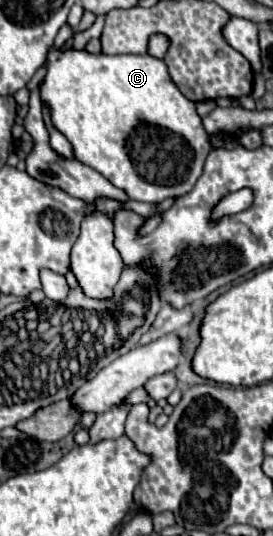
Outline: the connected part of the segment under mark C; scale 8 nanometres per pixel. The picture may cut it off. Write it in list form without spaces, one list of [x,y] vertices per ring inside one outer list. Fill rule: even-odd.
[[[49,50],[49,68],[41,84],[41,98],[51,106],[53,126],[67,136],[75,158],[103,174],[113,186],[127,192],[131,200],[159,204],[167,198],[181,198],[191,192],[203,174],[205,158],[211,150],[211,136],[203,128],[203,120],[195,104],[187,100],[171,80],[169,68],[161,58],[149,54],[87,54],[85,50]]]

